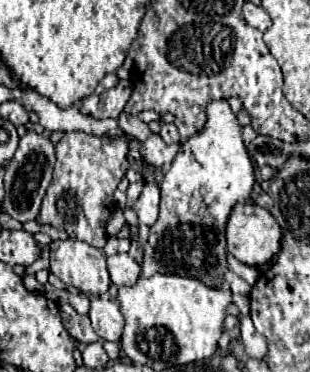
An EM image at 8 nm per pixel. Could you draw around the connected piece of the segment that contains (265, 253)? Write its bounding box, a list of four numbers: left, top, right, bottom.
[227,203,281,267]

